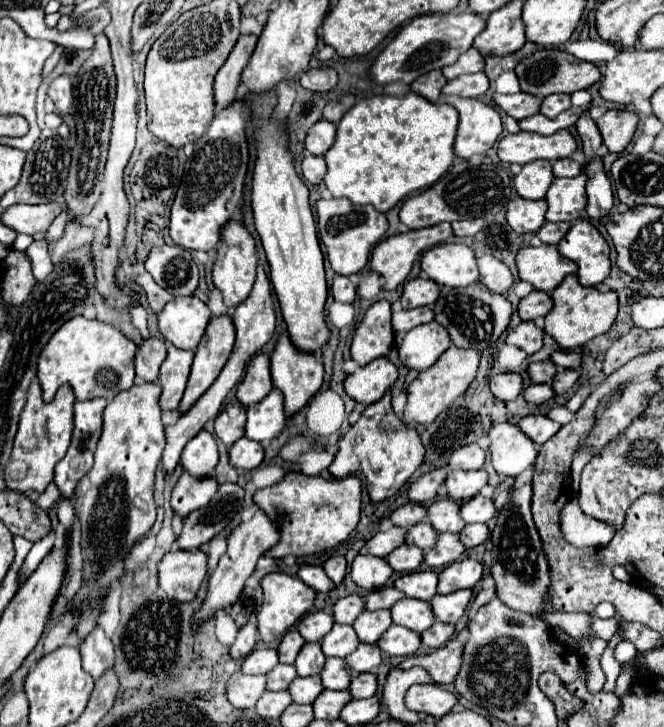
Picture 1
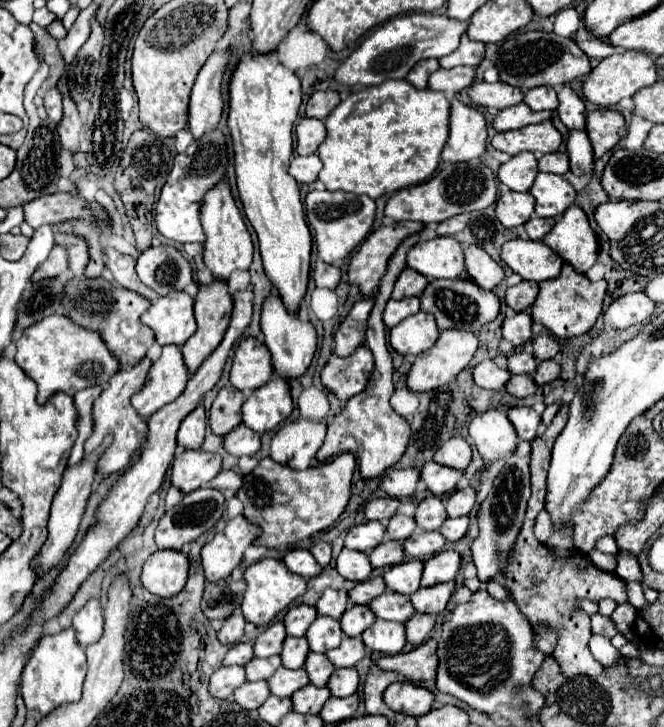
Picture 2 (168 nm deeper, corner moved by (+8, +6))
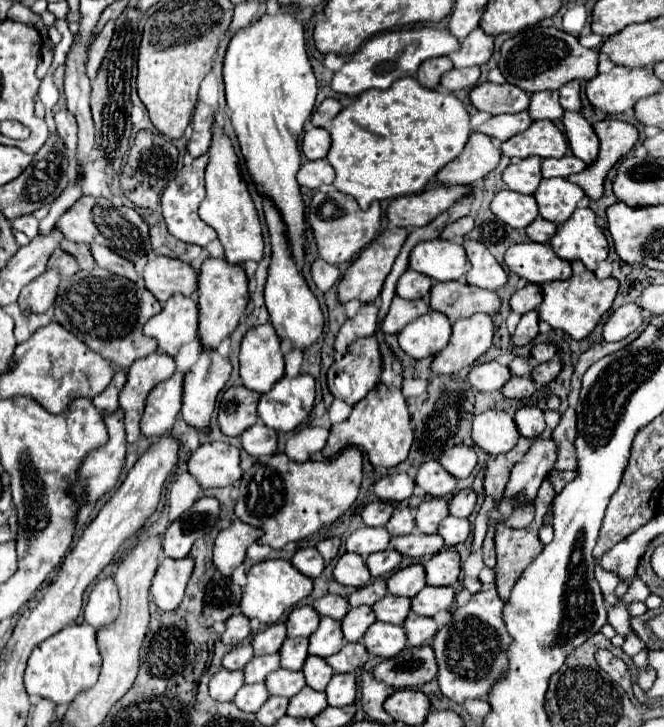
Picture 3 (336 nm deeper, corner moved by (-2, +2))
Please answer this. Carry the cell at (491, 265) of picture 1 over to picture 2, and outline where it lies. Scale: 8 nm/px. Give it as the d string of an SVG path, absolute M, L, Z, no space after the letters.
M467 246L465 250L465 270L469 278L485 290L493 290L503 280L503 268L483 250L477 246Z

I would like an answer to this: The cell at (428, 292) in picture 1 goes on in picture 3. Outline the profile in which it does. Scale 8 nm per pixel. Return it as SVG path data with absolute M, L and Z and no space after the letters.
M411 268L399 278L397 282L397 294L405 300L417 300L417 298L427 298L433 282L425 274L413 272Z

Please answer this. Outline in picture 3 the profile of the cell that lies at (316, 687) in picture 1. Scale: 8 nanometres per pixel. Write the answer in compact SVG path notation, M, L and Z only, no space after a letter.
M279 668L275 672L271 672L265 680L267 684L267 690L271 696L285 696L285 698L291 698L295 696L307 682L305 682L305 676L303 672L291 672L291 670L285 670L285 668Z

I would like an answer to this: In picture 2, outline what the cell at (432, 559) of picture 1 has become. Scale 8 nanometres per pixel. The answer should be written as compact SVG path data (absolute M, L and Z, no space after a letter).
M413 532L407 540L403 540L403 550L411 558L429 558L443 550L447 540L441 536L441 532Z

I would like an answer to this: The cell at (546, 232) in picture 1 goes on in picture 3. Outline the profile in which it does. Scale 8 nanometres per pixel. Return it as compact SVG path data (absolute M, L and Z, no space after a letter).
M537 218L535 222L531 222L527 226L527 236L533 242L541 242L541 244L549 244L549 240L555 236L557 232L557 224L551 224L549 220Z

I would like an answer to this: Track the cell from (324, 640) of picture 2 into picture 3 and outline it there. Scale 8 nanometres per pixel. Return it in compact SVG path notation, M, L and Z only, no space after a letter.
M321 618L319 628L309 638L309 654L327 658L333 652L339 652L341 648L343 648L341 624L331 618Z

